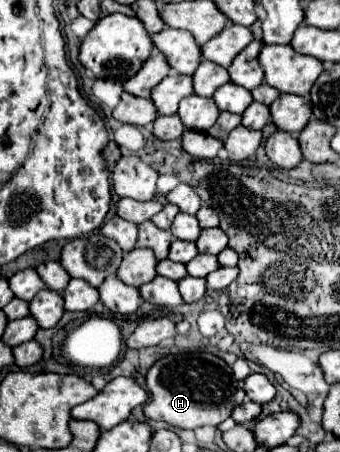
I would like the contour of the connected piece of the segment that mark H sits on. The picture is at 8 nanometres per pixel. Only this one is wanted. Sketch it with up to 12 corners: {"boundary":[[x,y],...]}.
{"boundary":[[201,350],[163,356],[145,382],[149,420],[219,426],[245,398]]}

